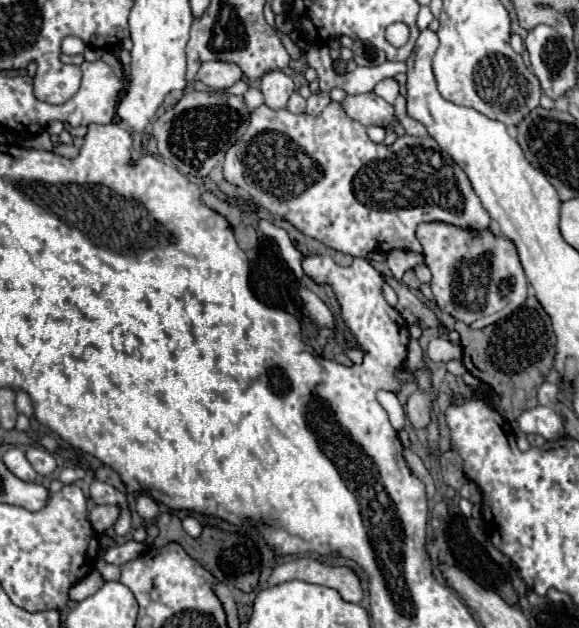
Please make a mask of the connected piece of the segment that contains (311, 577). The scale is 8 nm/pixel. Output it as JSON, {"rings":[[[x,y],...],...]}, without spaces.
{"rings":[[[296,558],[274,568],[268,578],[268,586],[278,586],[288,580],[302,580],[308,584],[320,584],[338,590],[342,600],[358,604],[362,600],[362,586],[350,568],[328,566],[324,560]]]}

